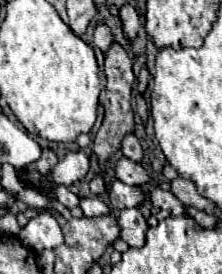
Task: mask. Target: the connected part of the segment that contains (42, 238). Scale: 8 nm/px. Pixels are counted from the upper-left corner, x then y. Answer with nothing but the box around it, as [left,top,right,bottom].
[19,211,63,251]

